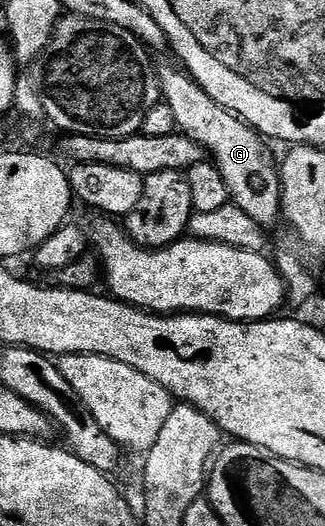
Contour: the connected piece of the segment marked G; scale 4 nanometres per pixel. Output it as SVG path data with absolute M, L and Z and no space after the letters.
M160 67L158 74L159 91L169 110L173 110L178 131L203 147L221 178L225 178L225 186L231 195L230 203L245 210L253 222L264 226L278 225L281 220L279 169L277 160L271 157L267 149L268 141L244 120L225 110L225 106L213 102L213 98L209 98L209 94L205 94L205 90L201 90L201 86L186 71L175 68Z

